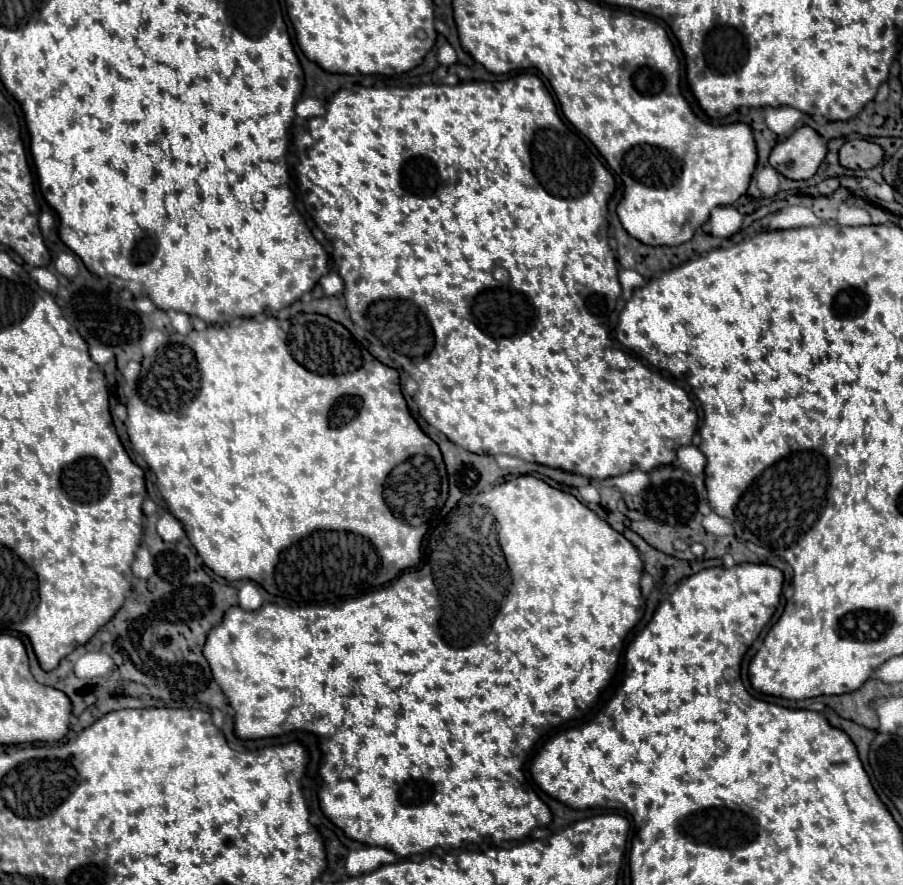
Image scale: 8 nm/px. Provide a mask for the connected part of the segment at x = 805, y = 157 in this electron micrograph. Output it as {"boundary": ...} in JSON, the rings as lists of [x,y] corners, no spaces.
{"boundary":[[[799,127],[793,135],[779,141],[771,155],[769,163],[783,177],[793,181],[811,179],[825,159],[827,141],[821,139],[813,129]]]}

